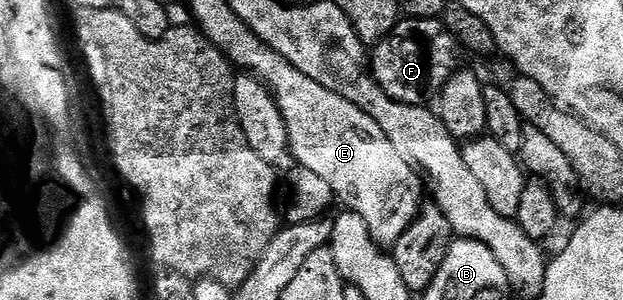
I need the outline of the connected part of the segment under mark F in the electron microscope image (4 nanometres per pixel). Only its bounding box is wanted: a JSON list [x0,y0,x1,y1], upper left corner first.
[372,18,458,105]

